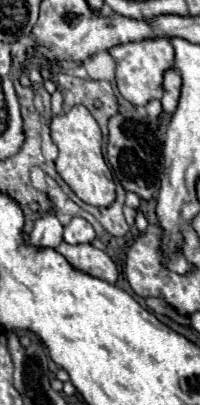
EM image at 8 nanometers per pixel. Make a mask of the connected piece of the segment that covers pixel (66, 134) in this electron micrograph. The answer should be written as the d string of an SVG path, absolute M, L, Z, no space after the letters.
M74 106L64 116L54 116L50 122L52 140L56 142L60 154L56 158L56 170L64 178L64 182L74 190L74 194L92 206L108 208L112 200L116 200L116 184L112 172L102 156L102 134L100 126L84 106Z

